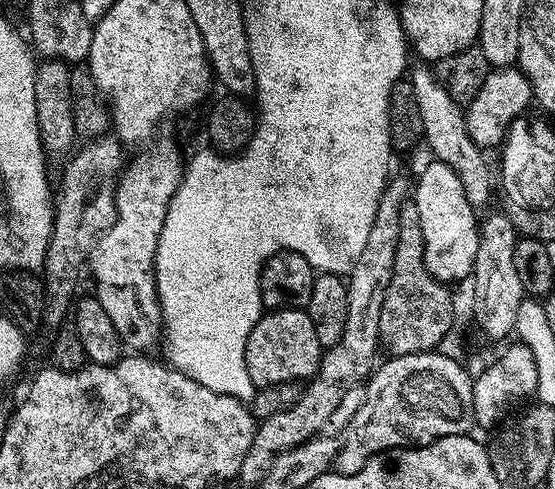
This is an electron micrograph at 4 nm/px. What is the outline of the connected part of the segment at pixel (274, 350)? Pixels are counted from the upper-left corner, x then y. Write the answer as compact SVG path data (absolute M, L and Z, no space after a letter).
M270 309L262 312L255 327L251 327L251 335L247 335L245 362L249 384L257 389L266 389L268 385L300 382L300 377L312 379L321 366L322 352L319 338L315 336L315 326L311 324L305 309Z

